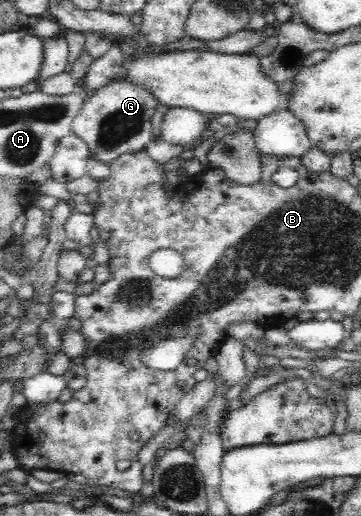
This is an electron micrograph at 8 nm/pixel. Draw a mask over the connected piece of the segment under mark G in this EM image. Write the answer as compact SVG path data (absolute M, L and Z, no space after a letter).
M128 78L114 80L98 90L94 90L91 97L85 98L82 108L75 116L71 130L75 133L75 136L79 136L87 144L92 157L91 163L103 162L109 164L124 153L141 151L149 143L149 140L154 136L151 117L157 111L159 104L161 103L158 102L158 98L150 92L150 89L146 88L146 85L139 85L137 81Z

